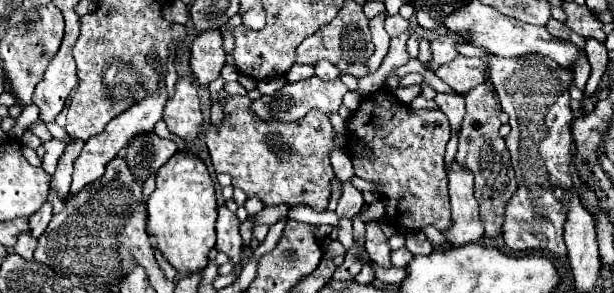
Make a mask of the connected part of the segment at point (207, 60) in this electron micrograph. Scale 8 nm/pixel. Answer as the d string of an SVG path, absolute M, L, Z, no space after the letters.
M219 30L203 32L195 38L191 46L191 72L201 88L221 76L225 66L223 36Z

